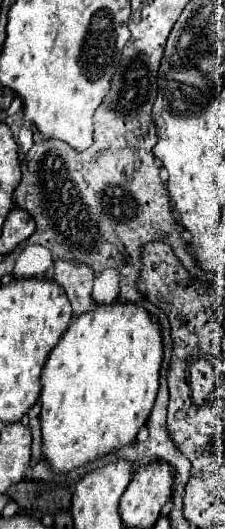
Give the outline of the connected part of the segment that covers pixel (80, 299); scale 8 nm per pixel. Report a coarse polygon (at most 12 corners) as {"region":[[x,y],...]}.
{"region":[[55,260],[55,282],[73,312],[89,310],[93,270],[81,262]]}

